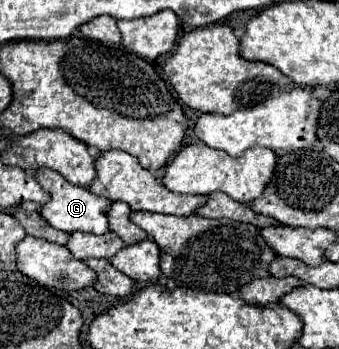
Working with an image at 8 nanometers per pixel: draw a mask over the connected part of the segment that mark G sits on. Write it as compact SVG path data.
M40 168L36 172L36 180L44 186L44 190L50 192L50 200L42 206L40 214L54 228L70 232L70 234L72 232L92 232L92 234L106 234L106 232L110 232L110 228L108 228L108 210L110 210L112 202L108 198L92 194L88 188L74 186L64 176L60 176L58 172L48 170L48 168Z

